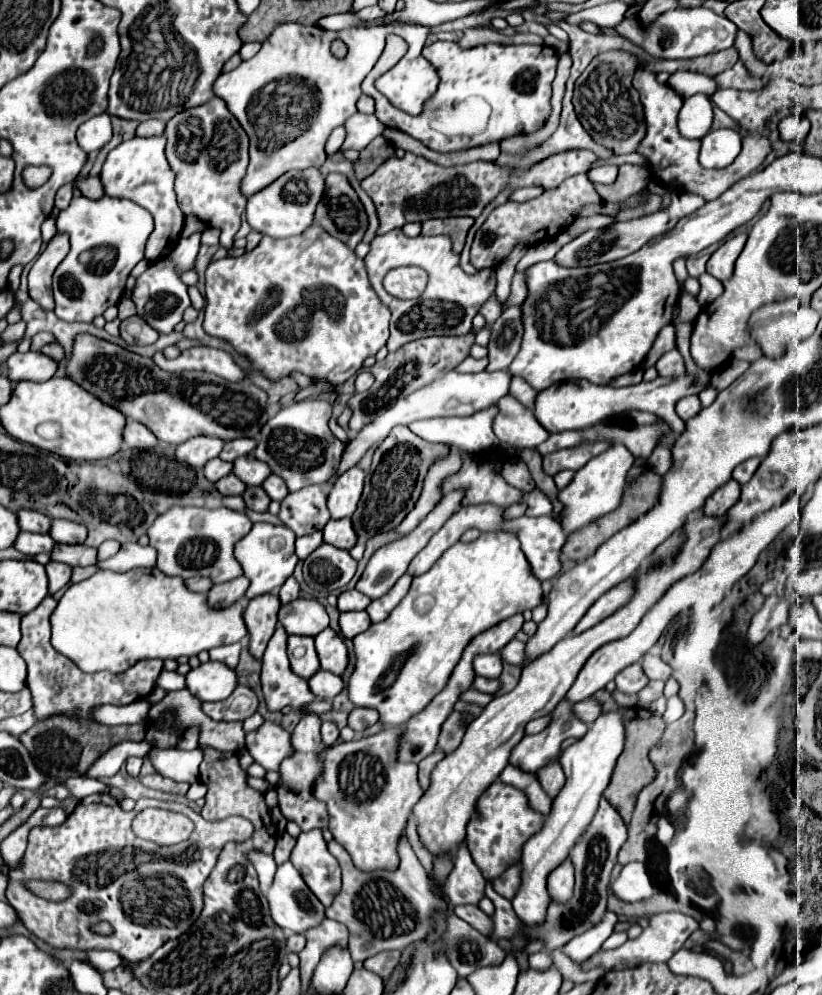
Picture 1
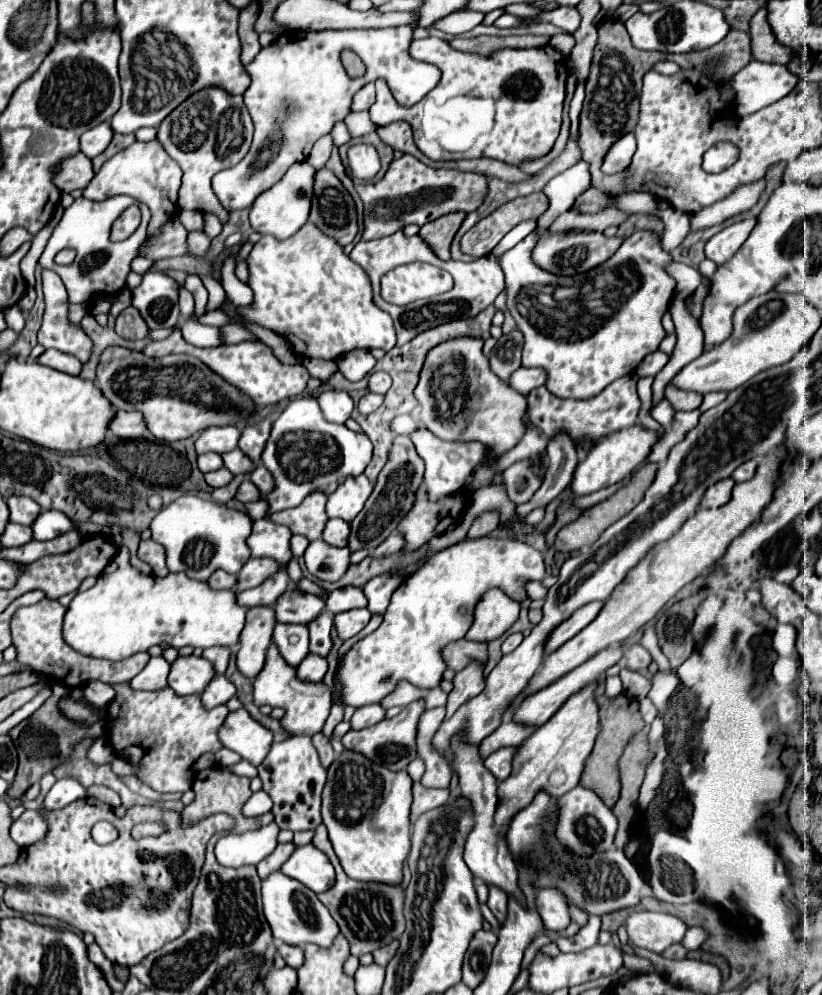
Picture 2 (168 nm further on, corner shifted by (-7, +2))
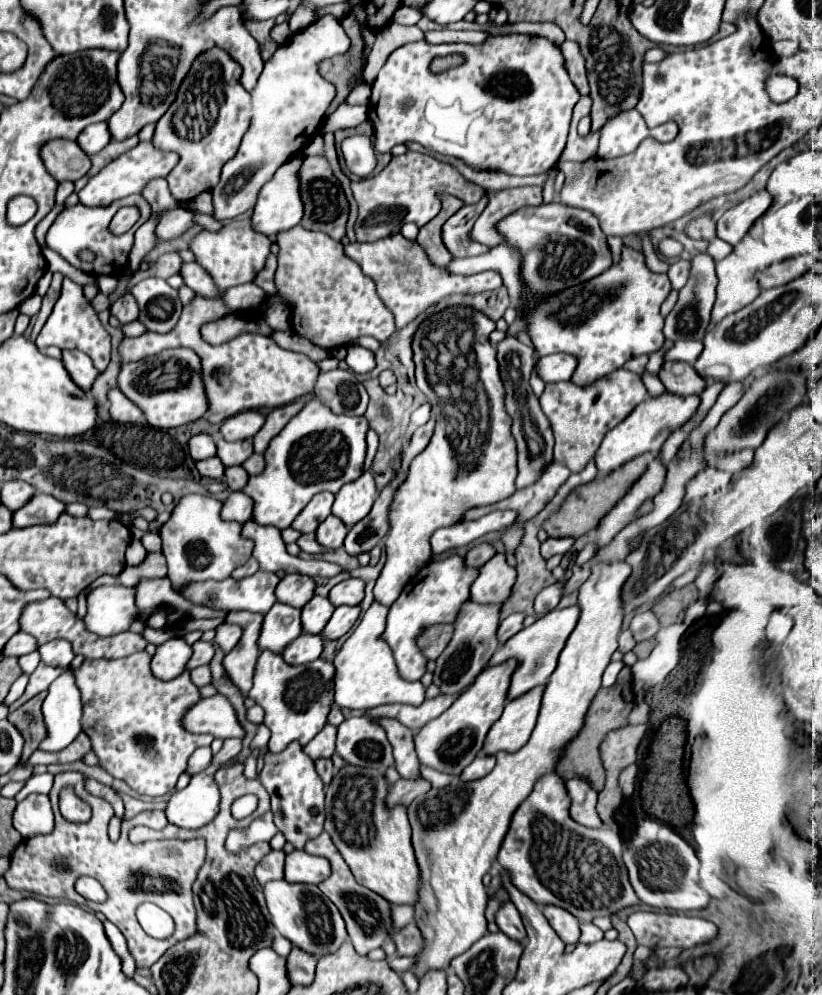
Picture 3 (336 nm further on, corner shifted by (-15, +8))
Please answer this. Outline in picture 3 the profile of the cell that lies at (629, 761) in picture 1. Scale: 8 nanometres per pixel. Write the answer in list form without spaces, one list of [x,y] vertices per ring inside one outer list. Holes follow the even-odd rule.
[[[624,667],[622,673],[618,675],[618,681],[608,689],[600,689],[600,693],[596,695],[592,709],[588,709],[588,717],[584,723],[584,729],[580,731],[580,739],[572,741],[570,749],[564,751],[564,757],[558,763],[560,777],[562,779],[584,779],[592,785],[592,789],[596,789],[596,791],[604,789],[604,777],[606,775],[604,775],[604,765],[600,759],[600,745],[610,731],[628,725],[628,715],[630,715],[632,707],[634,707],[632,677],[630,677],[630,667]]]

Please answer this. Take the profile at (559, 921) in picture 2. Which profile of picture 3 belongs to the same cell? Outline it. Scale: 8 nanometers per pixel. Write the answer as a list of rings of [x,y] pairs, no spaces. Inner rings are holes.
[[[542,905],[542,911],[548,917],[548,923],[552,925],[552,929],[556,929],[556,933],[560,935],[560,939],[564,943],[572,943],[572,945],[578,943],[580,923],[572,913],[568,913],[556,905]]]

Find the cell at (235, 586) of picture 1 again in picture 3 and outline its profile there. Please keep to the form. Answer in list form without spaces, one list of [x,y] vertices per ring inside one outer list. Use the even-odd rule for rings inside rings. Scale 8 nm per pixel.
[[[254,521],[244,523],[244,535],[254,539],[256,547],[252,557],[260,563],[262,571],[270,573],[302,573],[308,577],[332,577],[340,573],[342,569],[328,561],[304,561],[300,557],[292,557],[284,549],[284,541],[280,535],[280,529],[276,527],[264,527],[256,525]]]

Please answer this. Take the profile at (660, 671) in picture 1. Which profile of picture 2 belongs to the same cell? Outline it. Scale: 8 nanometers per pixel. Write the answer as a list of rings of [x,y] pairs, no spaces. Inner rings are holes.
[[[630,645],[628,651],[624,651],[624,661],[626,661],[628,669],[636,671],[636,669],[646,669],[648,663],[652,661],[652,657],[642,645]]]

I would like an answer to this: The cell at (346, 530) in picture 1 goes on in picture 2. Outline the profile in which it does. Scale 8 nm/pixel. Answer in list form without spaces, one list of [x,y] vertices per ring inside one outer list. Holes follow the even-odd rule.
[[[328,519],[322,531],[322,539],[334,547],[346,547],[348,535],[350,535],[350,525],[342,519]]]

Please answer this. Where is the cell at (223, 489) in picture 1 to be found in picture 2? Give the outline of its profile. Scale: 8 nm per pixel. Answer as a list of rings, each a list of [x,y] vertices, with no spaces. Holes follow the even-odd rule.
[[[222,467],[222,469],[216,469],[212,473],[204,473],[204,479],[206,479],[206,483],[210,487],[224,487],[224,485],[228,485],[232,481],[232,473]]]

